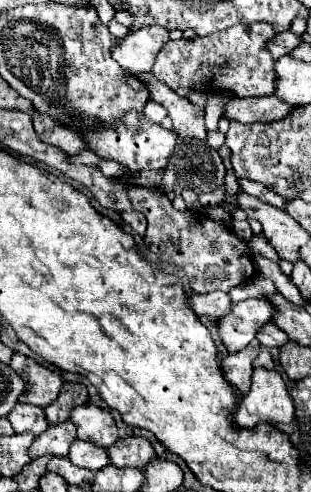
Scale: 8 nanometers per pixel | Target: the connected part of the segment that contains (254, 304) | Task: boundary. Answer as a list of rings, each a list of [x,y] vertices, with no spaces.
[[[249,298],[233,304],[233,310],[217,320],[217,334],[229,354],[245,348],[261,324],[271,322],[273,308],[263,298]]]

